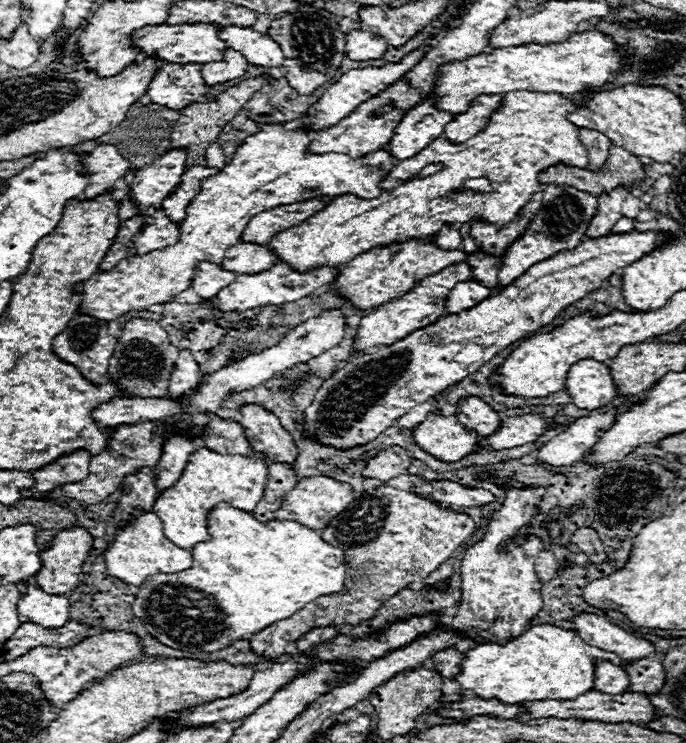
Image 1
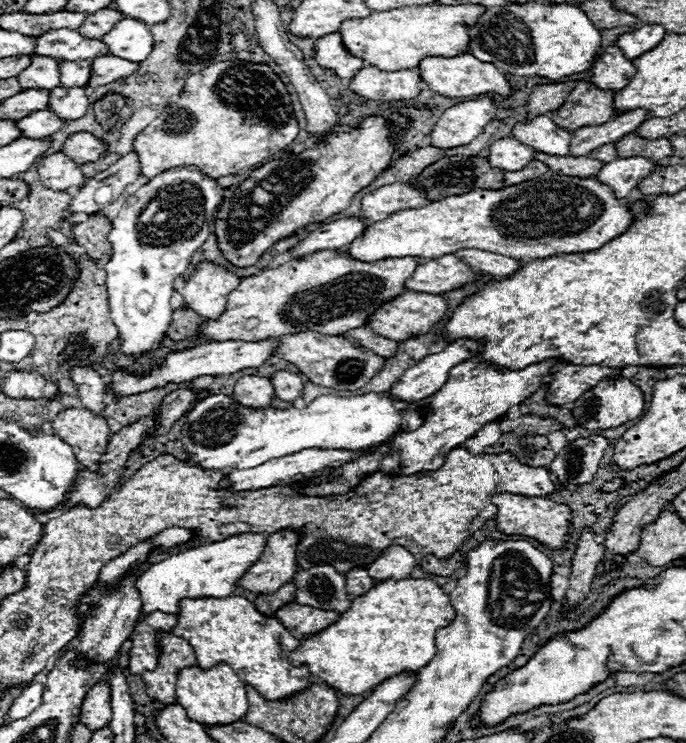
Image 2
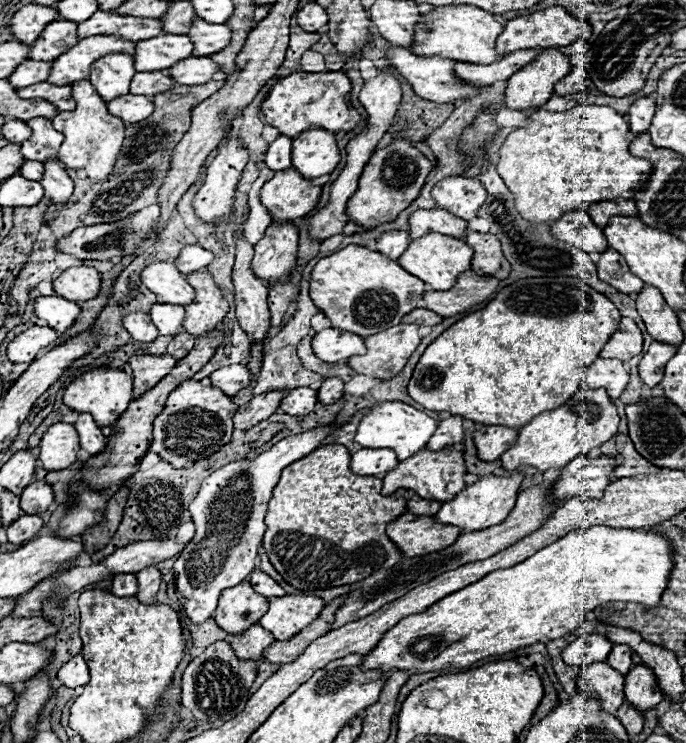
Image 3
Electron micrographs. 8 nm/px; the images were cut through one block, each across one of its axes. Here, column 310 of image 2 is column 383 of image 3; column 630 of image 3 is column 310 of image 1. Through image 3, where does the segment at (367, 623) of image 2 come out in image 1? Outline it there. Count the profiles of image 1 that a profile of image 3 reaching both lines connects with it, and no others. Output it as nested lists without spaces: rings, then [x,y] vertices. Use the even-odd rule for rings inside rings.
[[[226,502],[216,504],[208,512],[206,520],[210,540],[192,548],[192,568],[176,574],[148,576],[138,588],[136,600],[132,604],[134,614],[164,646],[184,652],[216,652],[236,640],[254,636],[278,620],[296,614],[318,596],[336,594],[344,588],[344,552],[336,546],[330,546],[320,538],[320,534],[294,520],[258,522],[250,512],[232,508]]]

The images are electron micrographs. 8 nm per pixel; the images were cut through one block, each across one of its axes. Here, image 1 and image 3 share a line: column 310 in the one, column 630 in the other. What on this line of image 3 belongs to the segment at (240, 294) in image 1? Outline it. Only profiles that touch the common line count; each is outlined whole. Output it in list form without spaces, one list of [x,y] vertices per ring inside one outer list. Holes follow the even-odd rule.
[[[606,248],[606,252],[600,254],[600,260],[596,262],[596,270],[600,280],[608,282],[610,286],[614,286],[618,292],[624,294],[632,294],[632,292],[636,294],[644,286],[644,282],[638,280],[638,276],[634,276],[630,268],[626,268],[626,260],[622,260],[622,256],[614,252],[614,248]]]

